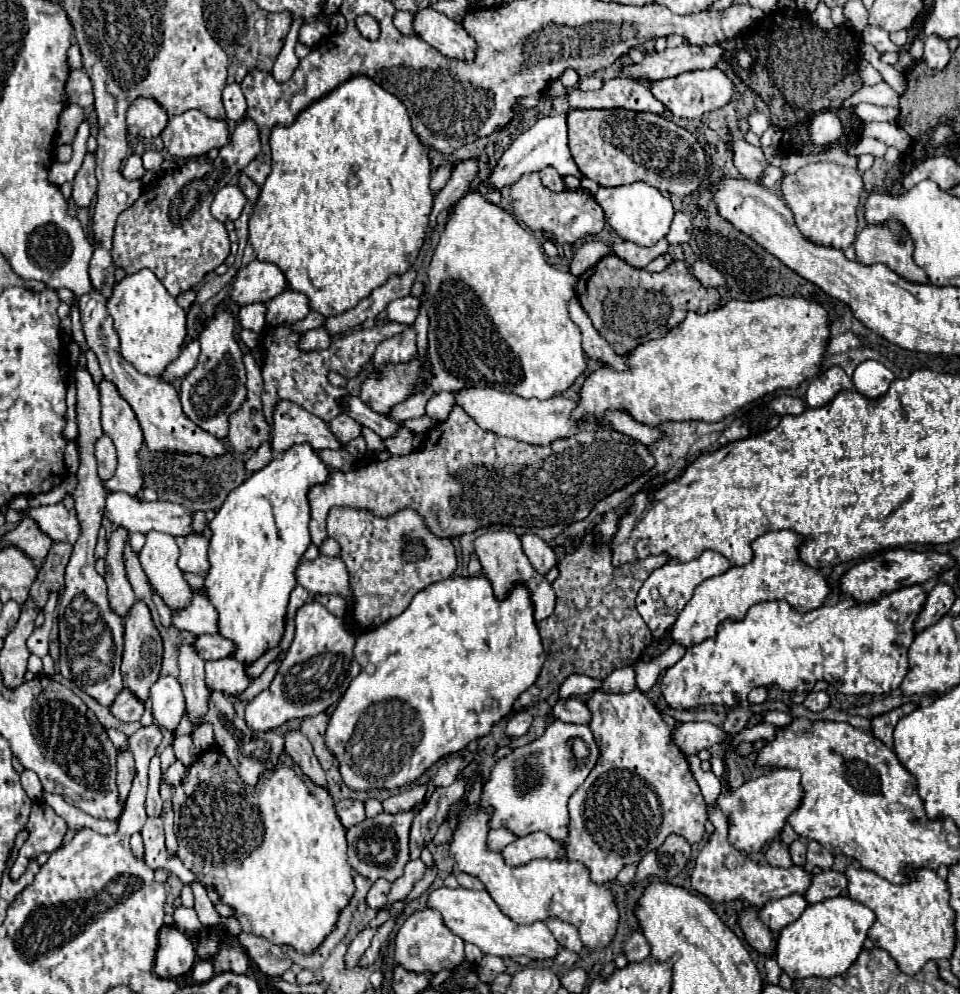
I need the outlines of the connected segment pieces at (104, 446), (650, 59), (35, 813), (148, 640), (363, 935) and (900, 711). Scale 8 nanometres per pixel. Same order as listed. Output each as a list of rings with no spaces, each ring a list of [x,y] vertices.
[[[106,434],[96,442],[96,460],[98,460],[98,478],[102,482],[110,480],[116,470],[116,448]]]
[[[688,42],[676,48],[666,48],[662,52],[644,54],[642,62],[622,66],[622,74],[634,80],[664,80],[678,76],[688,70],[711,69],[718,64],[726,50],[718,44],[714,46],[690,46]]]
[[[36,800],[32,804],[30,822],[28,822],[30,836],[24,842],[24,846],[20,848],[18,858],[14,860],[14,864],[10,868],[10,878],[18,880],[24,874],[28,862],[34,860],[38,854],[54,852],[62,844],[66,828],[68,826],[66,826],[64,818],[60,818],[46,802]]]
[[[136,602],[130,614],[124,618],[124,656],[122,656],[122,680],[124,686],[140,700],[146,702],[152,684],[158,680],[162,664],[162,638],[152,624],[150,610],[144,602]]]
[[[364,928],[356,934],[356,938],[348,944],[348,952],[344,956],[344,964],[346,968],[354,968],[356,962],[360,960],[360,956],[366,952],[366,948],[370,946],[372,942],[372,936],[378,932],[378,928]]]
[[[906,702],[906,704],[894,708],[894,710],[886,712],[886,714],[880,714],[880,716],[872,718],[872,720],[870,720],[870,722],[872,722],[872,734],[874,734],[876,738],[880,738],[888,748],[892,748],[892,744],[894,744],[894,738],[892,738],[894,726],[898,724],[900,718],[904,718],[906,714],[910,714],[910,712],[916,710],[916,708],[918,708],[916,704]]]

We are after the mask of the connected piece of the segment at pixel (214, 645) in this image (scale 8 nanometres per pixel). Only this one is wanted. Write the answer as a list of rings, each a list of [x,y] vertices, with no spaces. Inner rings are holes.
[[[202,634],[194,640],[194,650],[202,660],[218,660],[226,658],[234,652],[234,644],[220,634]]]

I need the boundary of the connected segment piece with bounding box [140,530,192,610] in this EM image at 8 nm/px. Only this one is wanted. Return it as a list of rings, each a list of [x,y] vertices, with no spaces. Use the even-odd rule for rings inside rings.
[[[152,530],[140,552],[140,564],[170,610],[178,610],[192,600],[192,590],[176,564],[178,546],[174,536]]]

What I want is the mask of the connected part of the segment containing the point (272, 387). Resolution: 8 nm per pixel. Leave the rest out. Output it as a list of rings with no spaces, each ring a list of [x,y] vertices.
[[[388,322],[384,326],[374,326],[370,330],[352,330],[342,334],[342,338],[332,340],[328,350],[318,350],[318,352],[300,352],[298,350],[298,334],[290,330],[290,326],[280,326],[276,330],[270,330],[266,338],[262,340],[262,352],[264,352],[264,362],[262,362],[262,378],[264,378],[264,390],[262,390],[262,404],[264,404],[264,416],[272,424],[272,410],[278,400],[290,400],[308,412],[316,414],[324,422],[330,422],[338,414],[346,412],[340,406],[340,400],[348,394],[344,388],[336,388],[328,382],[328,372],[338,372],[346,378],[354,378],[360,374],[360,370],[372,360],[372,354],[376,346],[400,334],[408,326],[402,326],[398,322]]]

